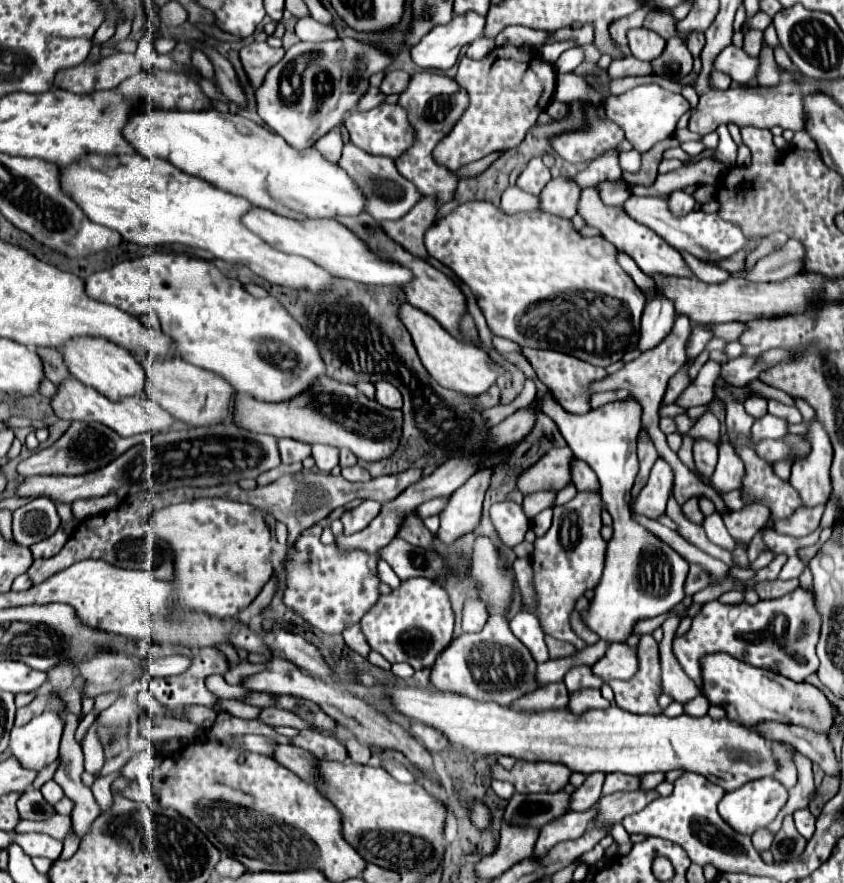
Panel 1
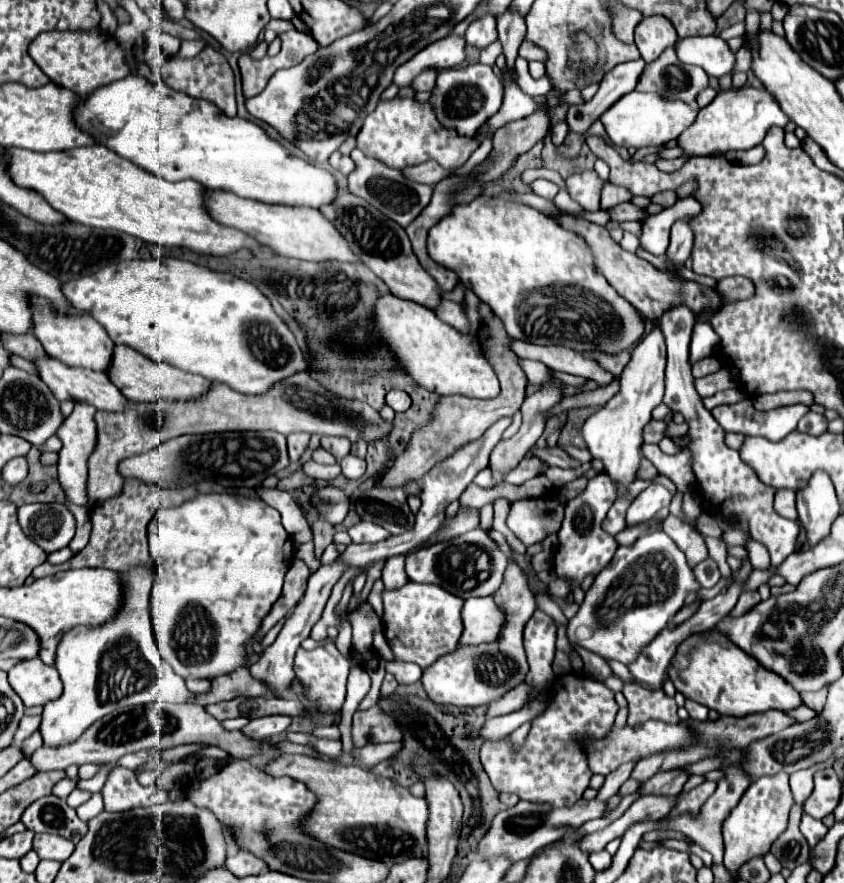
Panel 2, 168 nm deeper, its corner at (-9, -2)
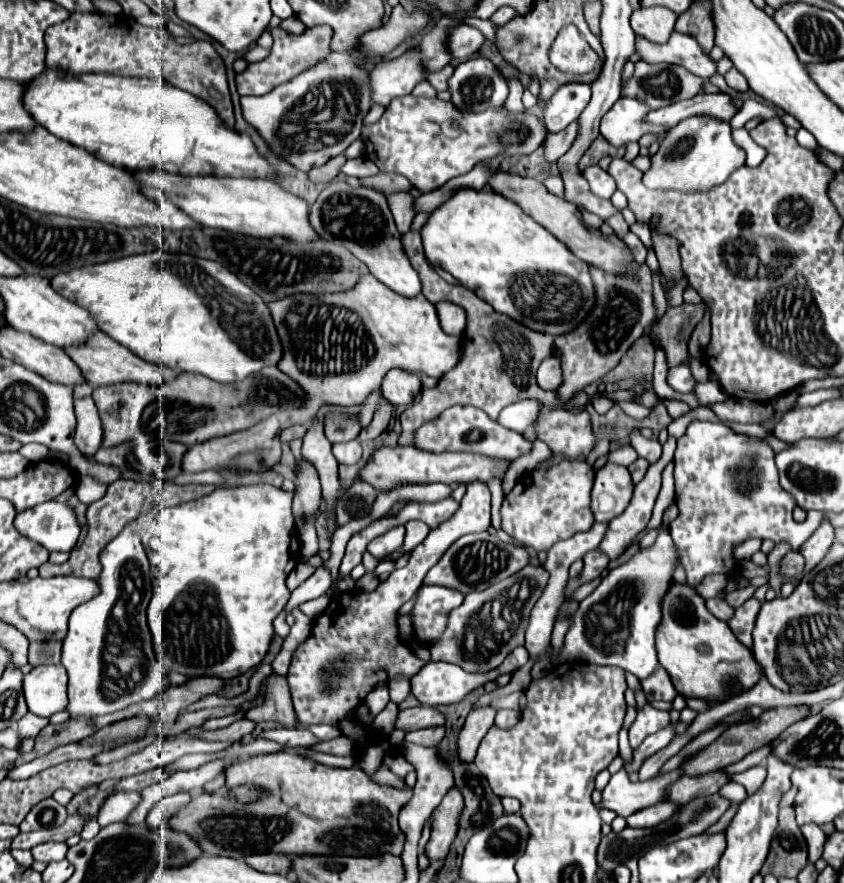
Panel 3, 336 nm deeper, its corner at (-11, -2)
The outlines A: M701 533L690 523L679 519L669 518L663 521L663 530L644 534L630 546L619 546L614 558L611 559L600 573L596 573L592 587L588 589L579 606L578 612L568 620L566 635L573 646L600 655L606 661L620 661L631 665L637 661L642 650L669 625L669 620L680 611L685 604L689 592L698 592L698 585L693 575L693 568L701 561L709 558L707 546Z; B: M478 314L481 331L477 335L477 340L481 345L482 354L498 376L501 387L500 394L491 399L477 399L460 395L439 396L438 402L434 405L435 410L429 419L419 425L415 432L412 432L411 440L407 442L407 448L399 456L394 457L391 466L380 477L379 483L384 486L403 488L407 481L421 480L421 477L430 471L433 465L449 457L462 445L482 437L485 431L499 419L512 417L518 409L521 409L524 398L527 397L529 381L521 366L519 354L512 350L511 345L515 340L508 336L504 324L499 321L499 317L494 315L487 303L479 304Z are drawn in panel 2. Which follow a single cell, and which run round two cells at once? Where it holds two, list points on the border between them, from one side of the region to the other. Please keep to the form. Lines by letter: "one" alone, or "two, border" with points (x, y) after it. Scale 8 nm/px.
A: two, border (662, 532), (683, 552), (687, 564), (692, 568)
B: one

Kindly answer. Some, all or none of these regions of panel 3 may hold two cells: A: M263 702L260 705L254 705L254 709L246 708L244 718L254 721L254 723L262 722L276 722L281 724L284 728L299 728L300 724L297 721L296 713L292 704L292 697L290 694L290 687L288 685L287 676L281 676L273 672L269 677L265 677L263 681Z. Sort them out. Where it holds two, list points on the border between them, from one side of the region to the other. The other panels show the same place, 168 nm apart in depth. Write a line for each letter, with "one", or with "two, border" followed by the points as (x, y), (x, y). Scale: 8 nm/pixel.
A: one

